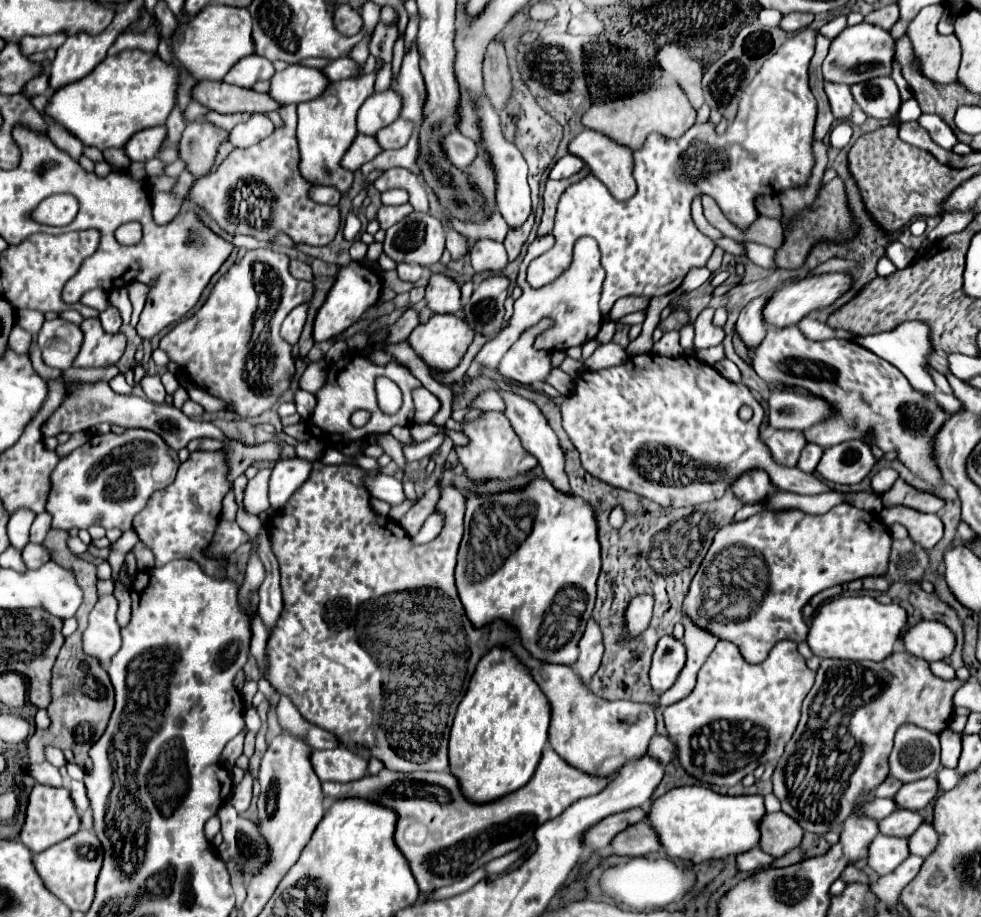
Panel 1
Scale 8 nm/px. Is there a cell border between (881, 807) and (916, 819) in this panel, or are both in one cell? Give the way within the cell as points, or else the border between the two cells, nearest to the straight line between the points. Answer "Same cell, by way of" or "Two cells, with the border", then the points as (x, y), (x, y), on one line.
Two cells, with the border (879, 821), (883, 820), (884, 818), (886, 818), (886, 816), (889, 816), (890, 814), (892, 814), (892, 812), (895, 812), (899, 809)

